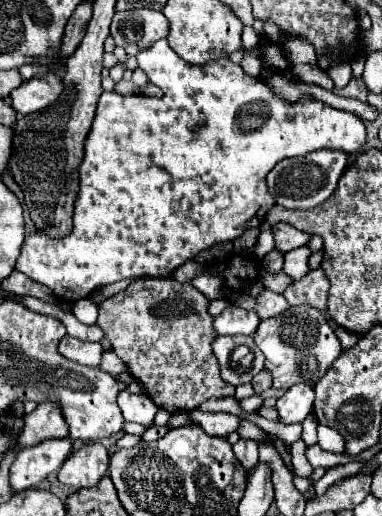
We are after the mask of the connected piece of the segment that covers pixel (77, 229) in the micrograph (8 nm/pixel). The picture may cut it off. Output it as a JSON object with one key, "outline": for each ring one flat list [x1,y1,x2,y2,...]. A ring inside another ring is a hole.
{"outline":[[166,39,156,41,150,49,144,49,142,53,138,53,138,67,148,75,150,83,154,83,156,87,160,87,164,91,164,97,156,99,156,97,144,97,144,95,118,95,118,93,102,93,100,101,98,101,98,109,96,109,96,119,92,123,92,129,88,133,86,145,84,145,84,161,80,165,80,191,76,197,76,205,74,205,74,229,68,237,64,239,48,239,42,233,34,233,32,237,26,239,22,253,16,261,16,269,22,271,24,275,28,275,30,279,50,287,58,299,62,301,78,301,88,297,94,289,104,287,108,283,120,281,120,279,136,279,136,277,170,277,174,273,174,269,178,269,180,265,184,265,186,261,194,259,200,251,210,249,218,243,224,241,234,241,238,239,246,229,258,227,268,209,274,205,274,199,270,197,268,189,266,189,266,175,268,171,282,159,286,157,298,157,298,155,306,155,310,151,318,151,318,149,336,149,336,151,344,151,348,155,358,153,360,149,364,149,366,145,366,127,364,121,352,113,334,109,318,99,310,99,310,97,302,97,296,103,288,103,286,99,282,99,274,87,260,79,260,77,252,77,248,73,244,73,244,69,236,63,232,63,230,59,226,61,210,61,210,65,190,65,186,61,182,61,168,45]]}

